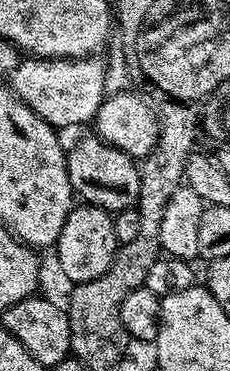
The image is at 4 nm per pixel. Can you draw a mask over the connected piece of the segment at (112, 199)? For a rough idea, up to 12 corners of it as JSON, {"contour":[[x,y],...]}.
{"contour":[[82,136],[66,153],[79,201],[111,214],[137,205],[135,157]]}

